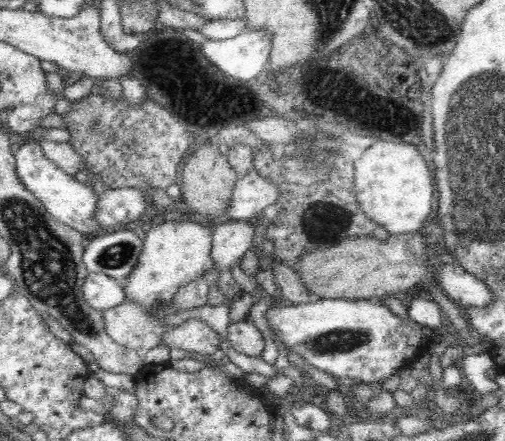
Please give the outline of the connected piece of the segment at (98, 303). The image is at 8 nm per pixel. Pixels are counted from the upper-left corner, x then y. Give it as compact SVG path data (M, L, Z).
M89 273L82 286L85 302L95 310L115 308L126 300L122 285L106 274Z

